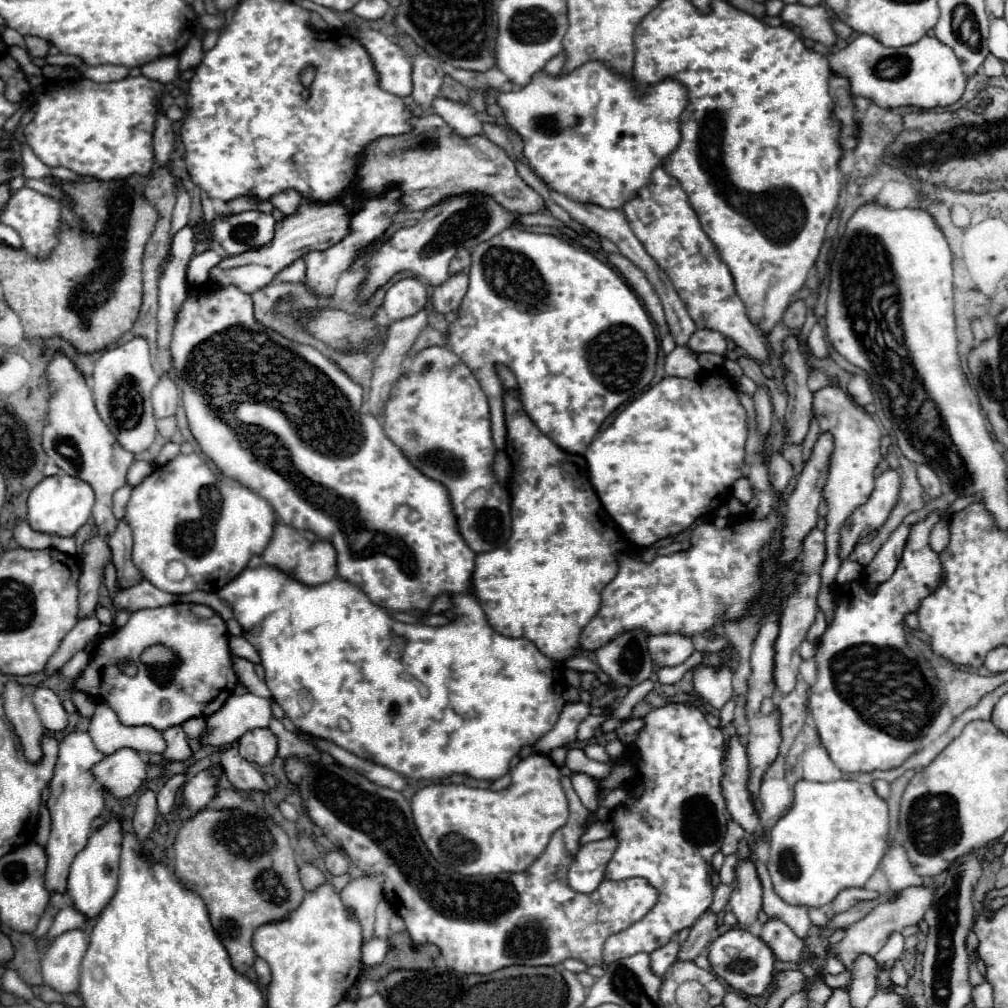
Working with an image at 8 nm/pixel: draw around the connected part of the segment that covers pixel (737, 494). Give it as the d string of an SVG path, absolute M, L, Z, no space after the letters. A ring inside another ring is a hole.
M745 477L739 479L739 481L735 481L735 485L733 485L733 497L737 501L741 501L743 505L747 505L751 501L751 483Z

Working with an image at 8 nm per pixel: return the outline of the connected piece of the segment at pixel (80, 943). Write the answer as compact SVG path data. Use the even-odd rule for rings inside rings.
M73 929L55 937L41 959L43 983L59 993L77 993L79 965L85 951L87 935L81 929Z

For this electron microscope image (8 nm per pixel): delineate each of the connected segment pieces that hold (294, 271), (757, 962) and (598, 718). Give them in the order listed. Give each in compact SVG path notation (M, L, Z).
M300 258L296 260L293 265L285 267L285 269L283 269L283 275L279 275L277 279L279 279L279 281L293 281L293 283L304 282L305 272L305 263L303 263L302 258Z
M731 929L731 931L719 935L715 941L711 941L707 957L709 957L713 971L739 993L763 995L767 983L771 983L775 955L759 937L755 937L753 933L749 933L745 929Z
M589 715L581 725L579 725L579 731L577 731L577 741L589 741L595 737L595 729L605 721L603 715Z

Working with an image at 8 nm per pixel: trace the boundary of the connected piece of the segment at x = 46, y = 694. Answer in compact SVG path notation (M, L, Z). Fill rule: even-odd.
M37 687L33 693L33 705L39 713L39 719L47 731L63 731L67 727L67 711L61 705L61 699L47 687Z

